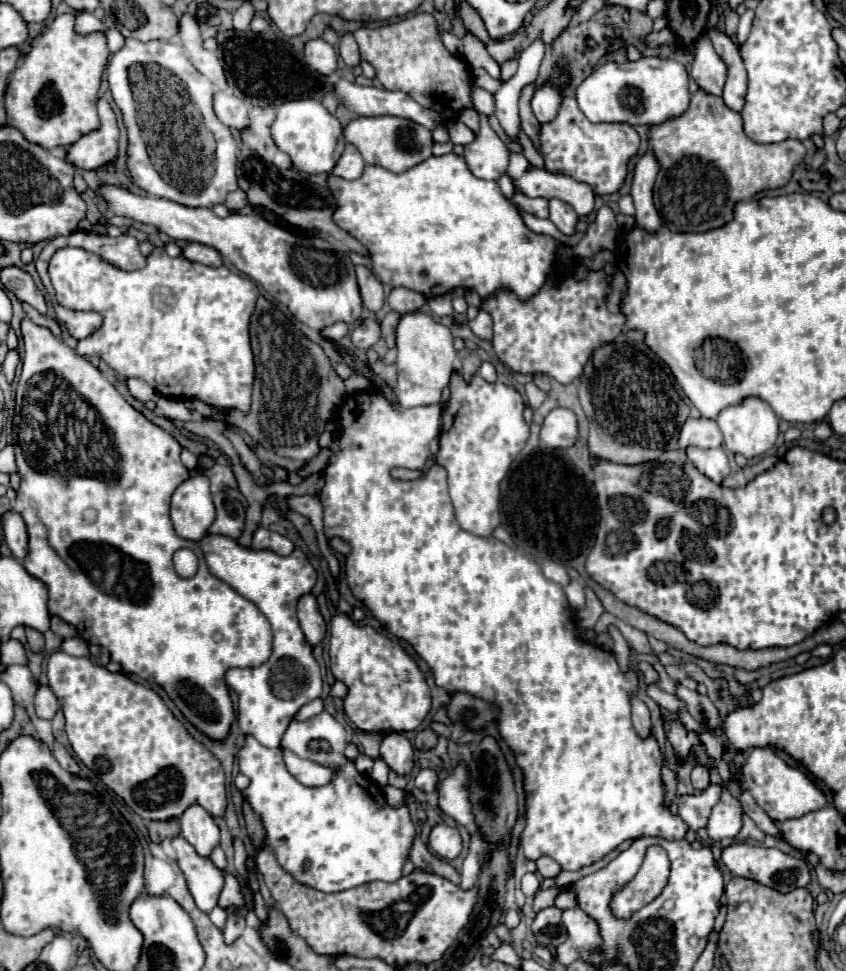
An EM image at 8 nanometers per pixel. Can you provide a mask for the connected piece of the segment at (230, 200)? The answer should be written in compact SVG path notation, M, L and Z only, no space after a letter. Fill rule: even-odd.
M236 189L236 191L232 191L232 193L226 197L226 203L224 203L224 205L234 213L234 211L240 211L246 203L248 203L246 193L244 193L242 189Z

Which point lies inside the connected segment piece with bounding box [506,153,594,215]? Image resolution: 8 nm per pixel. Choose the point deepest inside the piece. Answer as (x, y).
(529, 180)

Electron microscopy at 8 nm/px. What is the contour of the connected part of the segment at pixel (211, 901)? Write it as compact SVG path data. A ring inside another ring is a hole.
M182 837L172 839L172 847L178 853L178 867L184 873L196 907L204 913L210 913L218 903L220 889L224 887L222 871L216 869L216 865L212 865L210 859L200 857L192 849L192 845Z

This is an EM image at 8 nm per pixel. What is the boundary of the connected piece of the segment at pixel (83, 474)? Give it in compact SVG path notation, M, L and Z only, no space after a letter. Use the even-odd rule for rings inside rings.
M24 319L22 337L26 351L16 391L14 449L20 477L38 481L30 491L20 491L13 507L22 515L28 532L25 569L46 585L52 617L56 615L72 625L86 643L106 647L112 661L120 663L126 673L162 685L196 729L208 737L226 739L234 709L224 673L230 667L266 663L272 653L272 627L252 601L240 597L208 571L196 541L184 541L176 535L170 521L170 497L190 477L180 461L180 443L136 411L98 367L78 357L72 347L56 339L48 329ZM88 509L96 511L94 523L84 521L84 511ZM180 547L192 549L200 559L196 575L190 579L182 579L174 571L172 555Z

